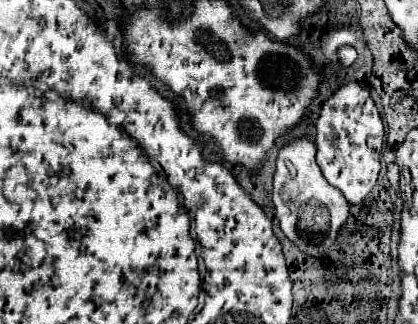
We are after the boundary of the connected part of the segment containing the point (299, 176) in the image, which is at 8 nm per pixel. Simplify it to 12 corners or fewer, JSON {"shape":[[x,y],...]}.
{"shape":[[310,137],[280,149],[272,203],[284,235],[322,259],[348,219]]}

